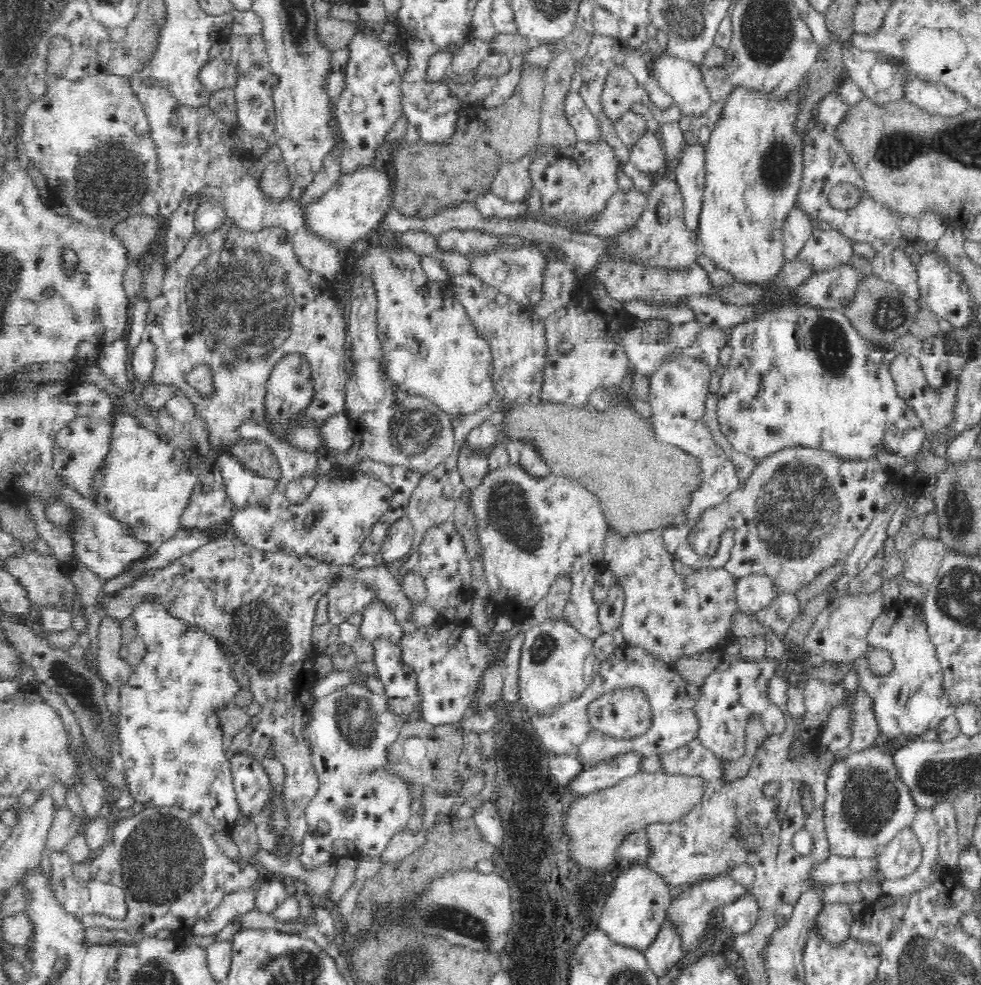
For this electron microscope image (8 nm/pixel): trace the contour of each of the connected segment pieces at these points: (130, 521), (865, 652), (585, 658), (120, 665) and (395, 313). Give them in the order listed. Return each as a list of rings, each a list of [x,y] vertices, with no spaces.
[[[116,401],[116,406],[111,410],[109,426],[111,428],[111,444],[106,457],[103,458],[102,465],[95,472],[95,476],[90,478],[87,485],[88,500],[96,507],[103,508],[110,518],[122,523],[126,534],[144,544],[144,548],[151,550],[172,540],[180,530],[180,518],[189,504],[193,494],[195,484],[199,479],[199,471],[195,462],[187,462],[184,450],[178,446],[172,446],[168,440],[162,440],[158,434],[161,430],[148,430],[140,424],[136,416],[130,412],[132,408],[128,404]]]
[[[881,590],[860,596],[857,594],[836,596],[814,620],[814,624],[811,626],[808,636],[806,636],[806,648],[810,652],[825,658],[831,665],[846,667],[856,659],[864,657],[874,674],[886,676],[888,672],[892,671],[892,658],[884,650],[872,650],[867,641],[867,634],[873,620],[883,609]]]
[[[565,618],[558,622],[542,622],[526,632],[520,659],[519,693],[528,713],[548,714],[560,703],[580,696],[588,688],[600,666],[592,643]]]
[[[105,607],[98,613],[101,620],[97,635],[96,669],[109,686],[121,689],[133,673],[126,659],[121,656],[122,618],[116,618]]]
[[[372,244],[355,264],[360,273],[365,274],[369,269],[375,278],[378,299],[377,331],[379,346],[383,350],[378,368],[386,382],[410,395],[426,397],[428,402],[439,409],[453,414],[454,419],[459,416],[466,418],[469,414],[486,408],[497,398],[490,345],[480,339],[476,327],[469,320],[458,299],[452,296],[452,300],[446,300],[446,281],[438,280],[438,284],[430,282],[430,278],[420,266],[418,252],[406,246],[402,246],[401,249],[376,249]]]

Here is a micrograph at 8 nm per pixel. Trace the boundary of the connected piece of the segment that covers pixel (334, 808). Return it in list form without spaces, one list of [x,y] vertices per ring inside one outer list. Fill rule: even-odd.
[[[351,684],[345,689],[320,697],[313,713],[306,732],[312,748],[312,763],[319,778],[319,789],[305,808],[307,830],[304,838],[298,842],[302,845],[298,862],[304,872],[316,870],[318,866],[345,855],[357,857],[382,854],[389,840],[408,826],[413,799],[408,786],[409,780],[391,767],[389,750],[399,737],[404,719],[394,711],[389,711],[387,698],[375,695],[364,686]],[[344,804],[353,804],[353,819],[344,819],[339,814],[339,809]]]

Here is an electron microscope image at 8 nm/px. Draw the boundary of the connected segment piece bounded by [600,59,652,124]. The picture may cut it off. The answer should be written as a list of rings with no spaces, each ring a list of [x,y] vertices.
[[[624,59],[606,74],[600,97],[602,108],[612,124],[616,124],[634,103],[652,106],[650,96],[623,62]]]

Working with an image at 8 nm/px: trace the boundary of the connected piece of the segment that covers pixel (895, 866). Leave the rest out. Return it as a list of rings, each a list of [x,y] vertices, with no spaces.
[[[902,829],[885,848],[883,855],[878,858],[879,868],[890,880],[906,878],[914,874],[922,860],[921,847],[915,833]]]

